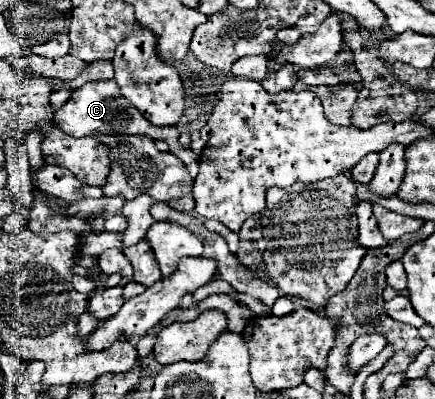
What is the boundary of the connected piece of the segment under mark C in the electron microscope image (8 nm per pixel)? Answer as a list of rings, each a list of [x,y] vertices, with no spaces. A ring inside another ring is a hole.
[[[92,81],[76,89],[72,97],[66,101],[66,105],[54,111],[54,123],[56,127],[60,127],[64,133],[72,137],[84,137],[84,135],[90,135],[92,131],[100,131],[100,133],[132,133],[132,135],[148,135],[150,139],[164,139],[170,145],[172,153],[184,161],[190,177],[194,179],[198,175],[198,155],[192,149],[184,149],[178,143],[178,137],[180,137],[178,127],[152,125],[122,95],[118,95],[116,81]]]

